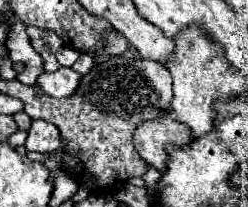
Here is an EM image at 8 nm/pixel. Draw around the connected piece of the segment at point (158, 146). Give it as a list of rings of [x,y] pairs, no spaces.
[[[172,115],[160,117],[156,121],[146,121],[134,131],[134,145],[140,157],[150,163],[160,173],[168,169],[166,145],[186,147],[192,141],[190,129],[184,123],[170,119]]]

